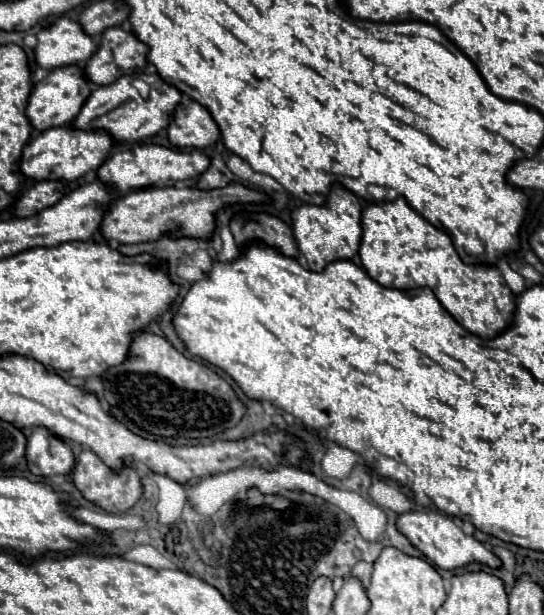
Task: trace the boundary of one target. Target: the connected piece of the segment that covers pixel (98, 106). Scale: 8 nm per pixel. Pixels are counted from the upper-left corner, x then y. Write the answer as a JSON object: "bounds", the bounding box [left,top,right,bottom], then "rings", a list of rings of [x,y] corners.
{"bounds":[71,74,181,144],"rings":[[[131,74],[117,78],[109,86],[97,86],[85,100],[81,112],[73,118],[71,126],[79,130],[105,130],[111,134],[113,144],[133,144],[155,136],[159,130],[167,128],[167,112],[175,108],[181,100],[181,92],[175,86],[169,86],[157,74],[141,74],[141,78],[151,86],[149,98],[143,100],[131,84]]]}

